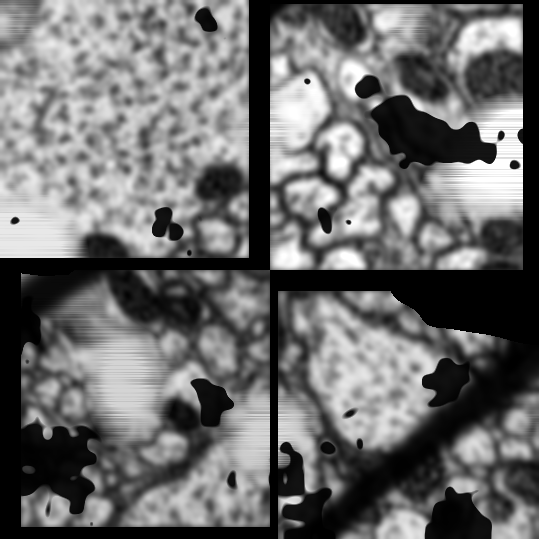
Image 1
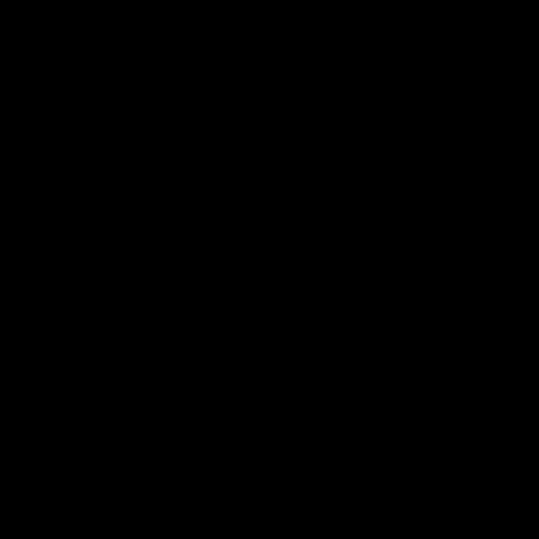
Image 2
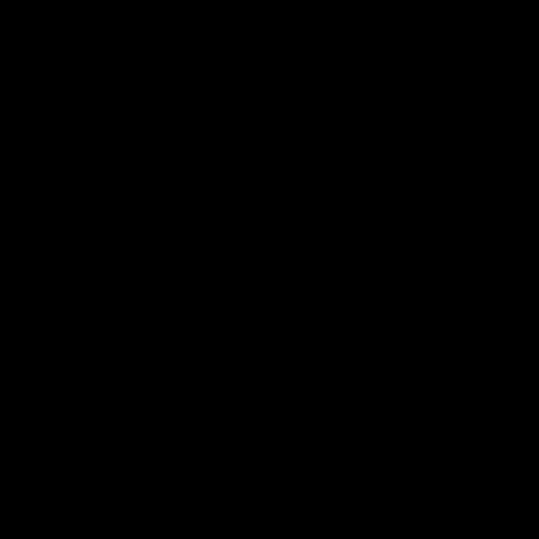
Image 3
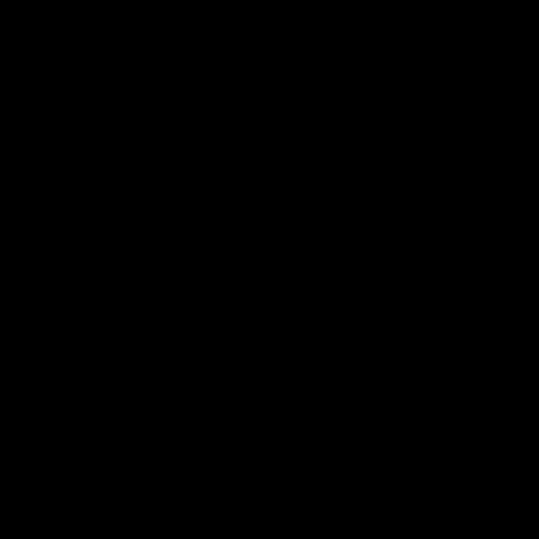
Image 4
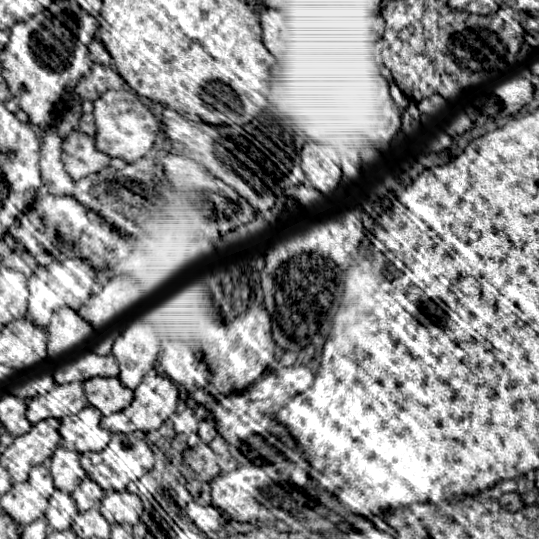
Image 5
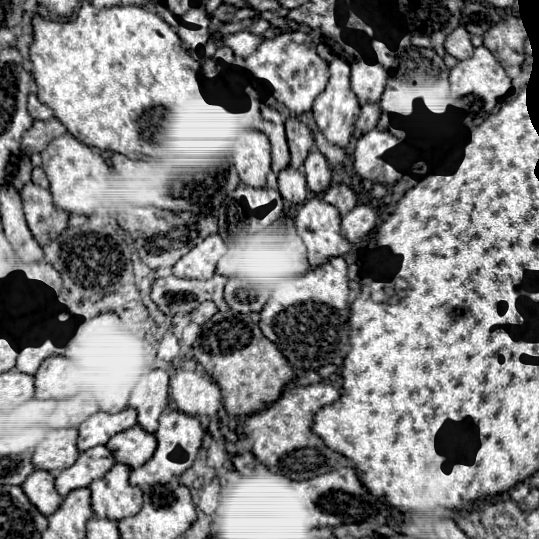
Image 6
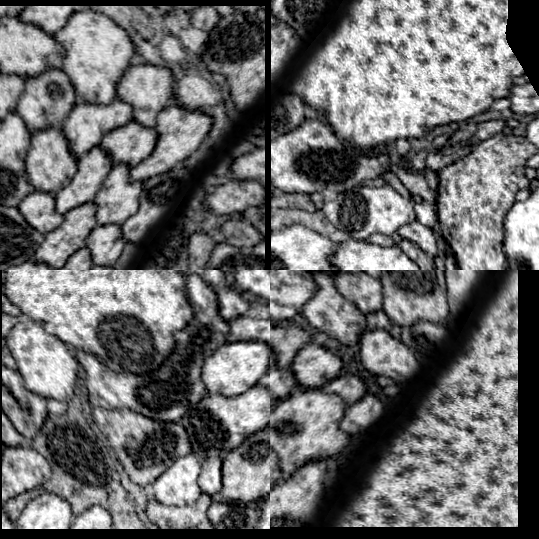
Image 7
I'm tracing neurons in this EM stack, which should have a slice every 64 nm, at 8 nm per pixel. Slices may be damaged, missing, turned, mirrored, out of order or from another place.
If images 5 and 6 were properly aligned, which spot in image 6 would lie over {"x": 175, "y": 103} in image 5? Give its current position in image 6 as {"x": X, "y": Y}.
{"x": 119, "y": 142}

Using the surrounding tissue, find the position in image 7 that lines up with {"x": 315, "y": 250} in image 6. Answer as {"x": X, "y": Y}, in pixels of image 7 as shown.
{"x": 291, "y": 453}

